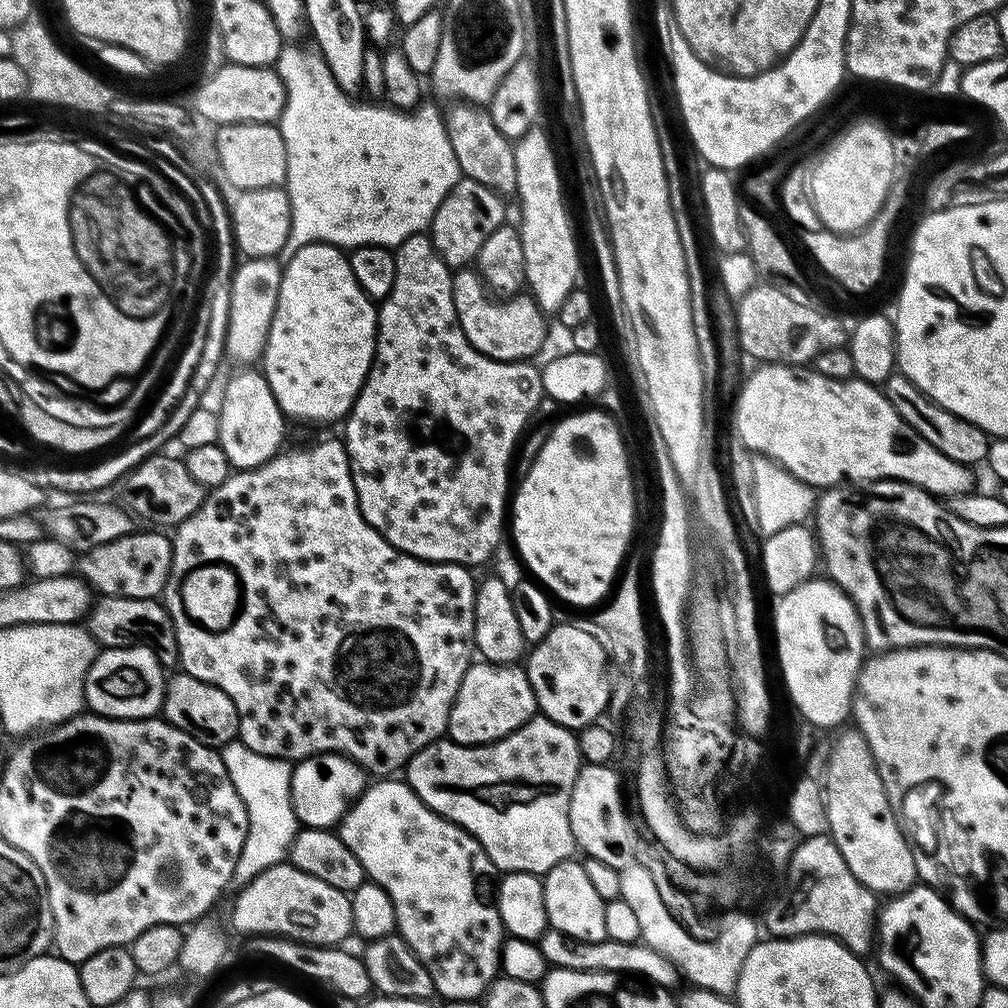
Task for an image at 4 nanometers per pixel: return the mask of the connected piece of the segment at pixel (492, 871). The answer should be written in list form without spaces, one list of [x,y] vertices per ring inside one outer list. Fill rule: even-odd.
[[[380,778],[367,787],[364,793],[358,798],[356,803],[348,809],[347,814],[343,817],[340,828],[345,842],[354,851],[356,857],[362,862],[365,873],[369,876],[371,883],[381,884],[390,894],[394,902],[394,914],[396,915],[396,932],[414,950],[414,954],[426,966],[430,978],[434,978],[436,987],[436,996],[442,998],[445,996],[448,1002],[454,1000],[480,1000],[488,991],[492,981],[497,979],[501,971],[500,966],[500,949],[504,947],[506,933],[504,923],[500,917],[500,912],[494,903],[494,883],[496,880],[496,869],[490,862],[488,855],[484,853],[484,847],[469,834],[464,828],[460,828],[452,820],[447,820],[445,816],[440,816],[436,812],[431,812],[428,807],[418,798],[418,794],[410,787],[407,782],[400,778]]]

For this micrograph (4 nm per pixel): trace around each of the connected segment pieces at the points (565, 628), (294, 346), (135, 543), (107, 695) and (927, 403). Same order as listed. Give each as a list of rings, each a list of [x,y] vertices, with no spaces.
[[[556,622],[553,623],[550,634],[546,634],[546,638],[542,638],[542,642],[527,653],[526,671],[530,686],[536,695],[537,709],[563,728],[579,730],[588,727],[589,724],[597,723],[601,719],[604,707],[607,709],[612,699],[614,681],[608,677],[610,656],[601,637],[596,636],[591,636],[586,629],[579,628],[576,624]]]
[[[307,244],[305,248],[298,250],[298,254],[294,254],[292,260],[283,265],[283,269],[284,277],[278,294],[278,306],[274,310],[270,334],[262,357],[264,377],[268,380],[270,390],[285,417],[292,419],[293,416],[296,420],[309,420],[312,424],[328,424],[331,420],[343,421],[347,417],[348,411],[351,410],[353,402],[356,401],[356,395],[360,393],[360,387],[364,385],[364,379],[372,369],[372,359],[376,353],[377,305],[369,300],[368,295],[360,289],[352,273],[352,267],[348,265],[348,256],[334,244]]]
[[[135,530],[102,545],[94,545],[78,560],[79,575],[100,596],[155,600],[163,593],[172,565],[172,541],[163,531]]]
[[[135,644],[132,648],[105,648],[97,655],[96,661],[90,666],[90,670],[86,674],[86,682],[84,683],[84,703],[97,716],[109,716],[112,720],[150,720],[153,719],[164,707],[164,690],[166,687],[165,665],[158,662],[156,655],[150,650],[146,650],[146,646]]]
[[[893,374],[884,381],[882,391],[890,406],[898,410],[902,422],[906,422],[906,426],[913,428],[918,434],[922,434],[922,438],[926,438],[926,442],[930,442],[934,450],[946,454],[946,458],[959,464],[977,466],[976,464],[983,465],[987,461],[990,443],[988,433],[974,422],[946,410],[941,404],[931,400],[921,388],[910,382],[910,378],[902,374]]]

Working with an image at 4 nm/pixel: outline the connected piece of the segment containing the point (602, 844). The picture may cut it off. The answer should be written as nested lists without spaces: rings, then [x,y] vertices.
[[[585,763],[580,769],[578,778],[574,782],[574,790],[570,794],[570,830],[575,847],[580,848],[589,860],[606,862],[606,866],[614,869],[622,869],[631,864],[637,863],[636,856],[636,828],[632,825],[632,820],[628,817],[628,812],[624,809],[624,800],[620,797],[620,776],[608,764]]]

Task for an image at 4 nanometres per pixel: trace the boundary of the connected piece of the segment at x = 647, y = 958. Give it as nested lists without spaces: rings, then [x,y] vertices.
[[[551,930],[544,933],[542,940],[545,961],[557,968],[572,968],[575,972],[614,972],[617,974],[629,972],[632,976],[645,976],[649,985],[661,990],[675,989],[675,984],[682,980],[679,967],[669,957],[663,952],[657,952],[655,948],[648,947],[643,942],[623,944],[607,939],[591,944],[581,940],[567,939]]]

